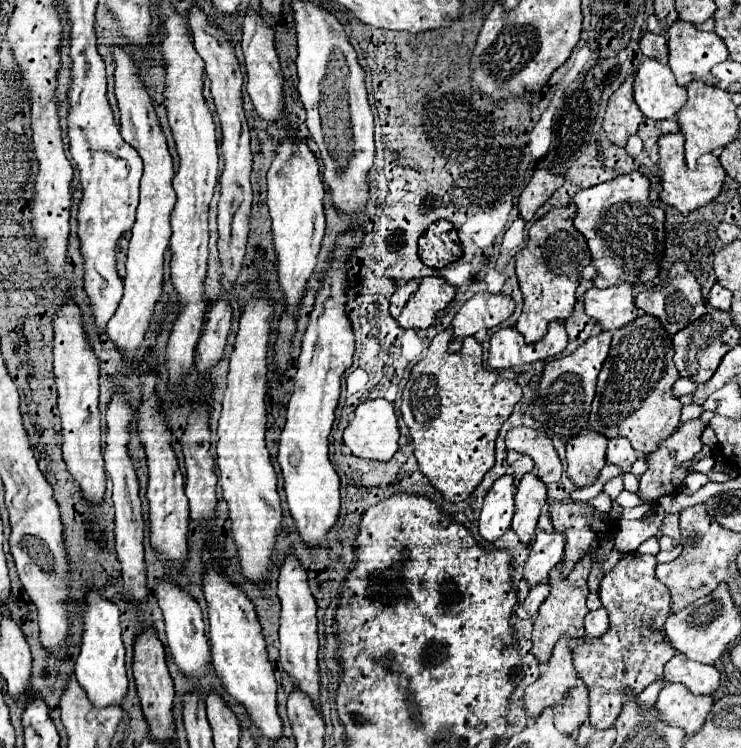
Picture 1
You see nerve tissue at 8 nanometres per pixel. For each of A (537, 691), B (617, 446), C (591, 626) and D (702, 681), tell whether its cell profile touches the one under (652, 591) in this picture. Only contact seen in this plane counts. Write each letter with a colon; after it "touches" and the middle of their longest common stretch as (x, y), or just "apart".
A: touches (582, 680)
B: apart
C: touches (608, 625)
D: touches (666, 663)

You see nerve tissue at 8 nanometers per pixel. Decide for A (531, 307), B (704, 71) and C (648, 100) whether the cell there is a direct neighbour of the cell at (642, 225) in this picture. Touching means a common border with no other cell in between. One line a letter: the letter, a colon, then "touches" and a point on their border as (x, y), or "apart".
A: touches (580, 231)
B: apart
C: apart

